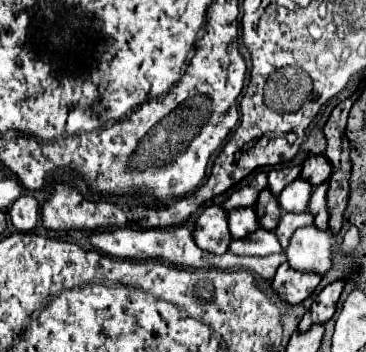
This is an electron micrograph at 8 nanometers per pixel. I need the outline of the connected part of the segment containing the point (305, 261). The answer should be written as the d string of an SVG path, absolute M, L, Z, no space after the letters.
M314 226L298 228L286 248L288 264L290 268L300 272L324 274L330 270L334 244L336 236L332 236L330 232L322 232Z

